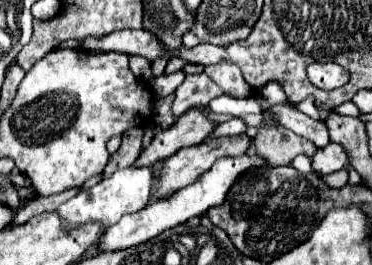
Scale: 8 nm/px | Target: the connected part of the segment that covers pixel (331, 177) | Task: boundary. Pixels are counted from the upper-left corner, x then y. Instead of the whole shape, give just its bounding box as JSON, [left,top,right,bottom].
[313,168,349,188]

